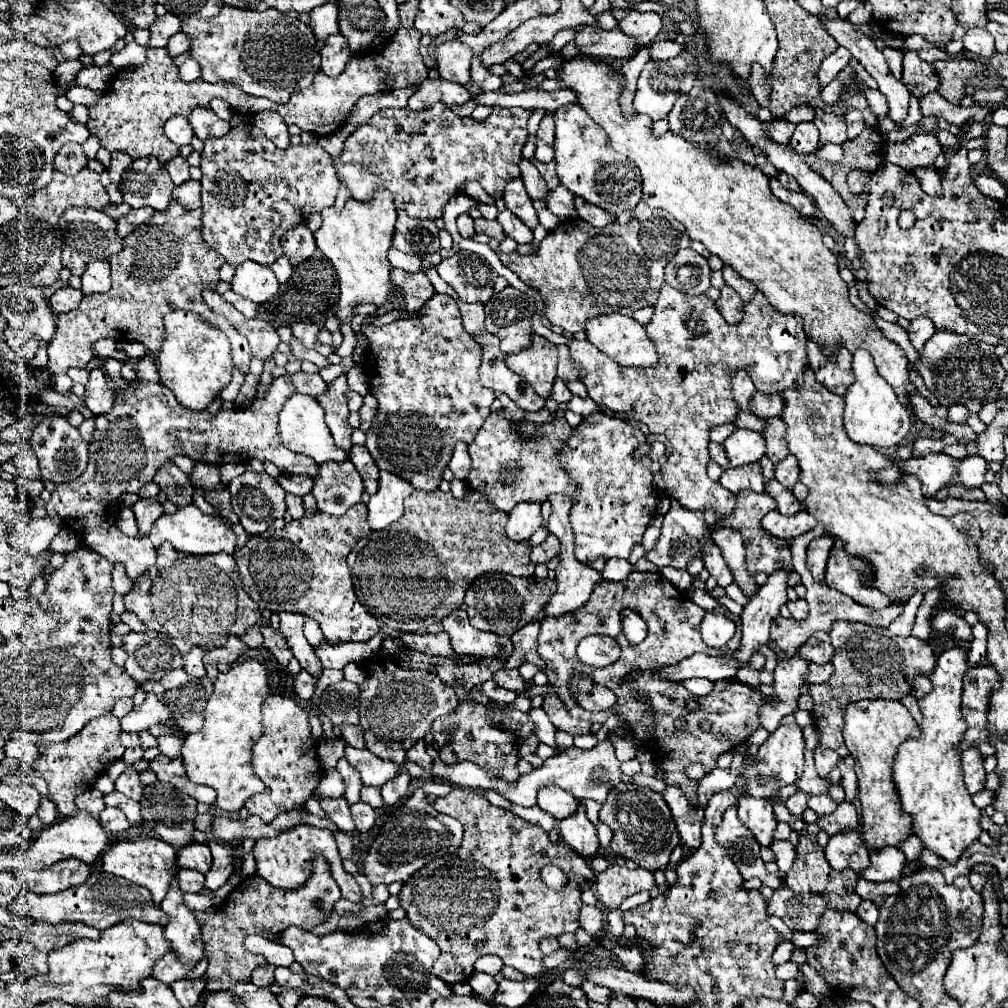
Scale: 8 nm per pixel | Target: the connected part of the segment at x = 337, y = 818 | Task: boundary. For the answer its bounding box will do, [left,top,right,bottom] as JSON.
[320,798,354,834]

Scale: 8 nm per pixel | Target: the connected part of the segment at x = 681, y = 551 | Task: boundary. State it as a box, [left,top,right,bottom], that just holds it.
[646,498,710,568]

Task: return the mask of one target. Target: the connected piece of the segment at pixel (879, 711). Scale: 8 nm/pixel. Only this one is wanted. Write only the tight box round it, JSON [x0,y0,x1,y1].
[844,700,920,850]

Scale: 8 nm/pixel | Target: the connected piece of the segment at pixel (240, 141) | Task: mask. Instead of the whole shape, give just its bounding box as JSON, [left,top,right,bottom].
[202,126,340,266]

